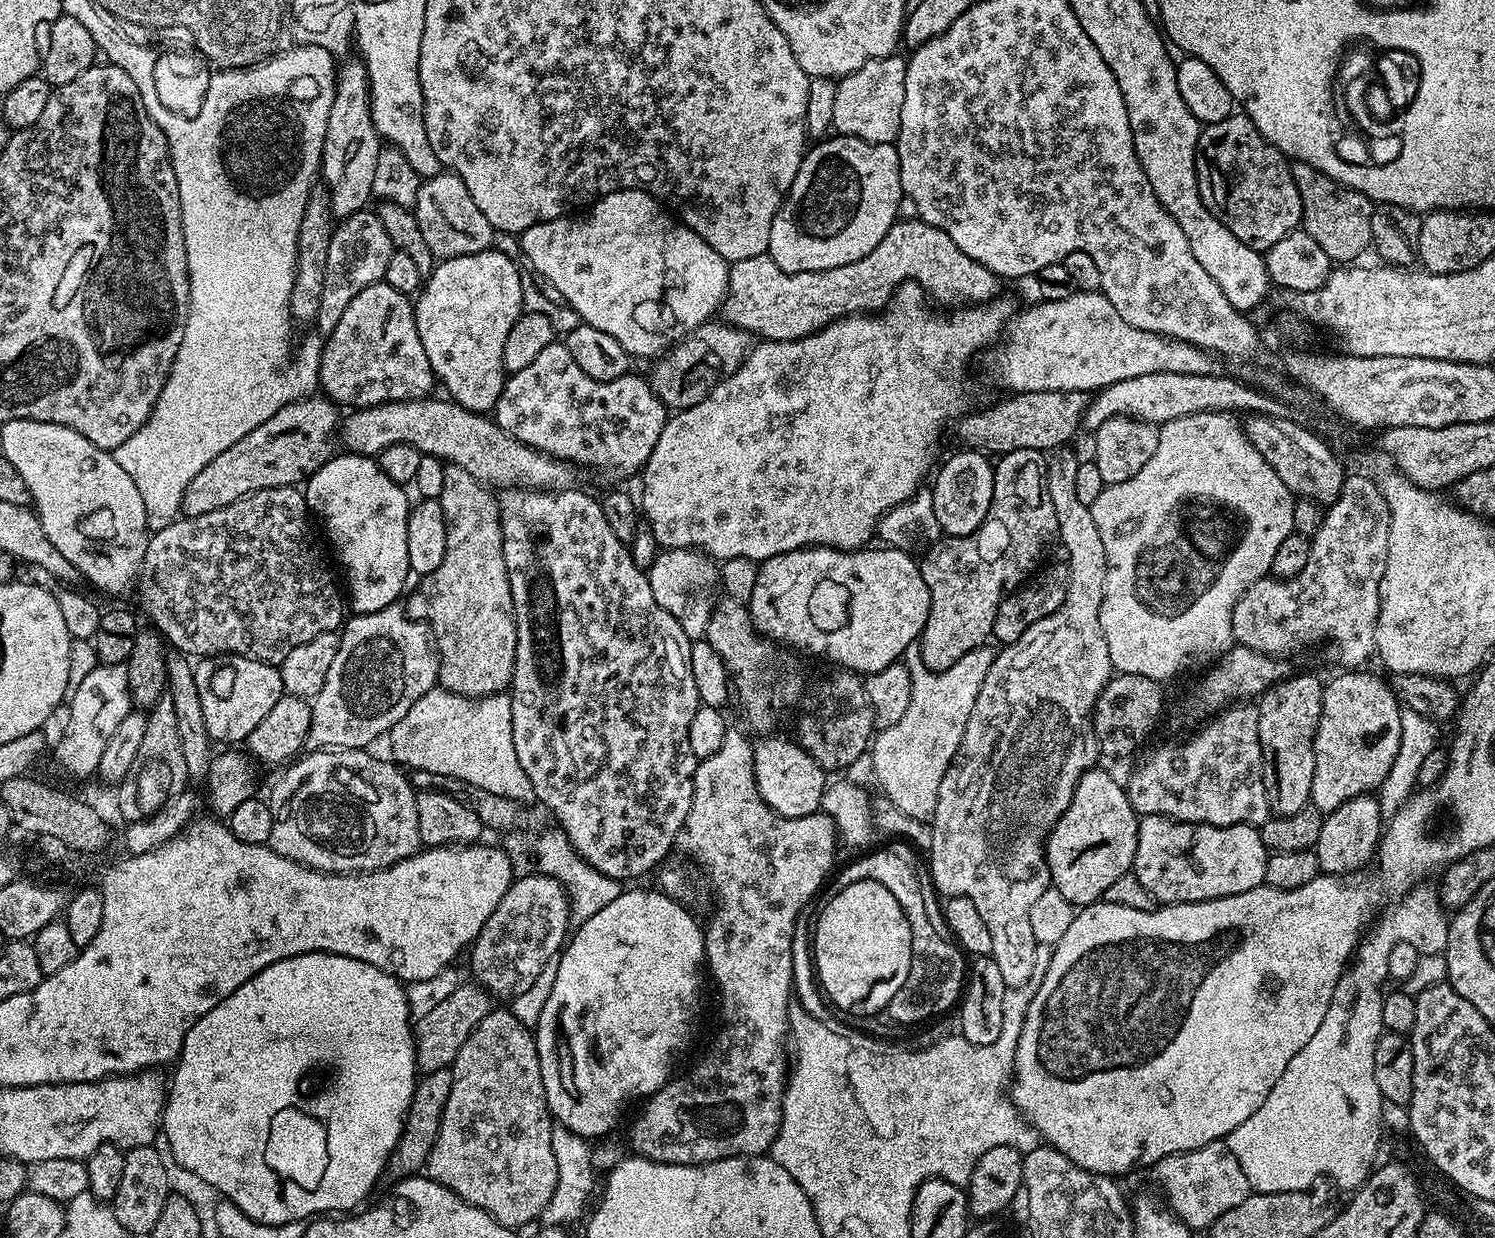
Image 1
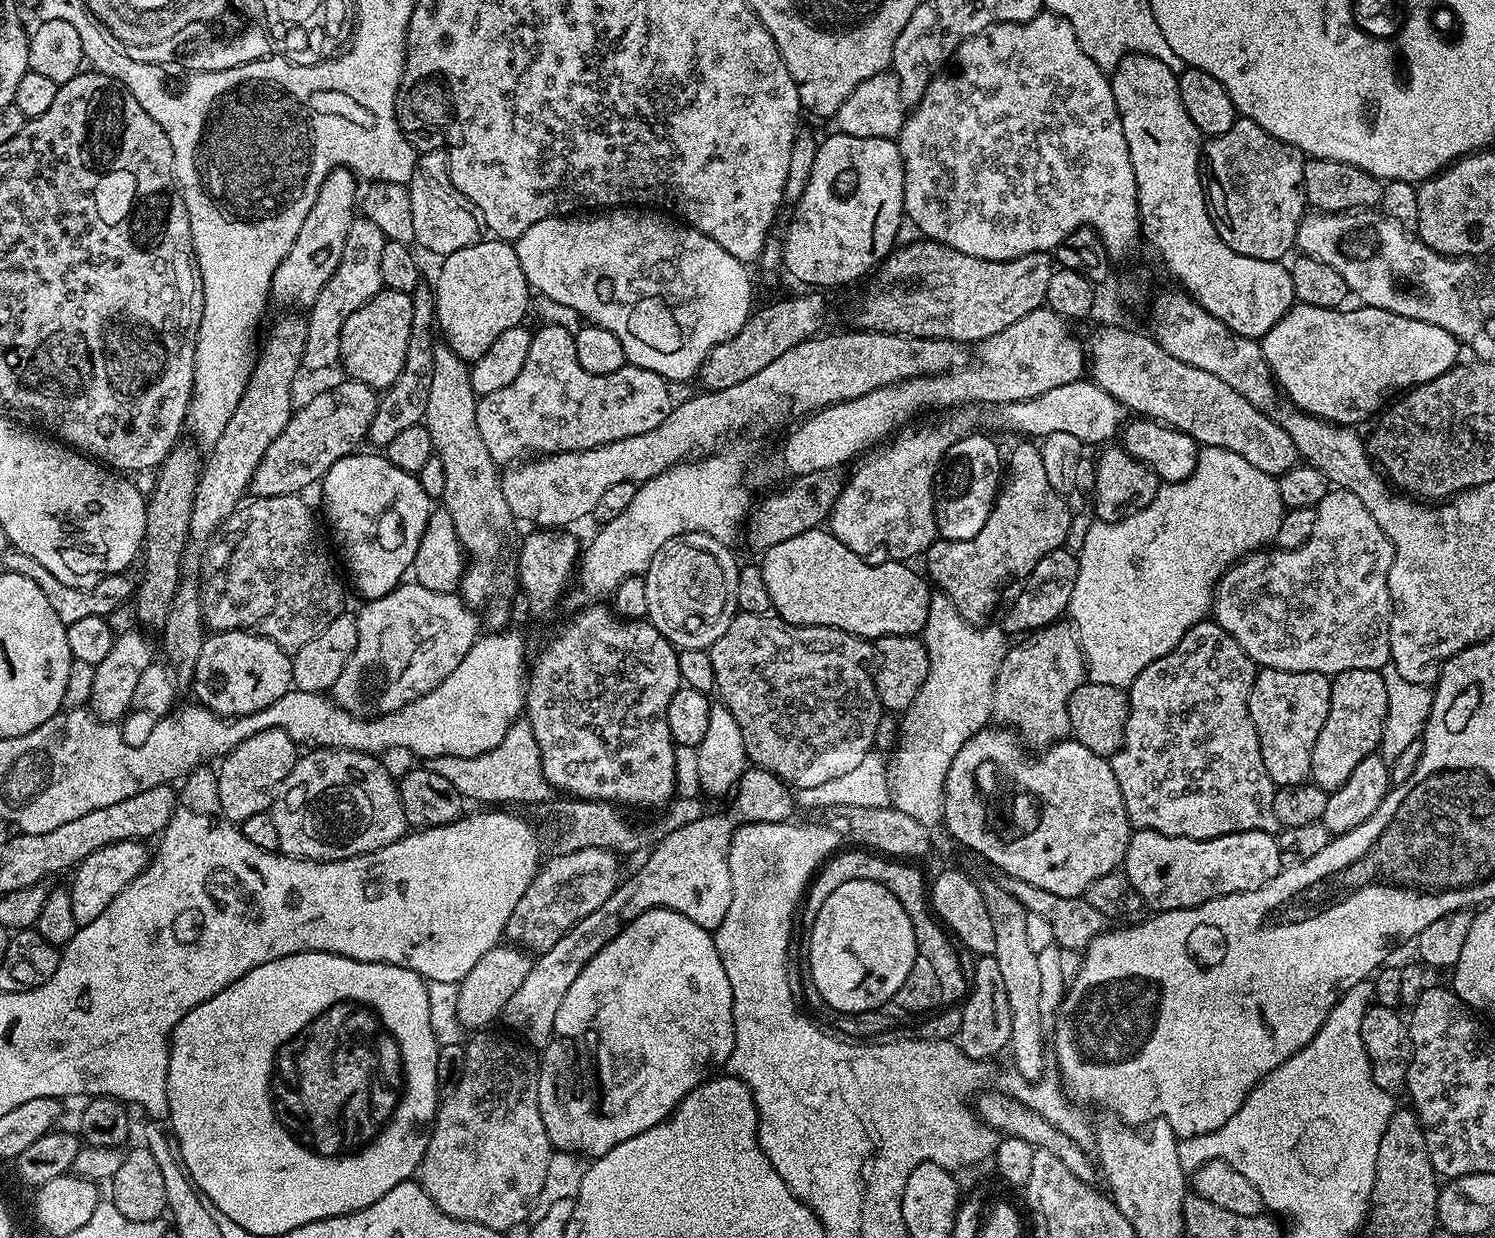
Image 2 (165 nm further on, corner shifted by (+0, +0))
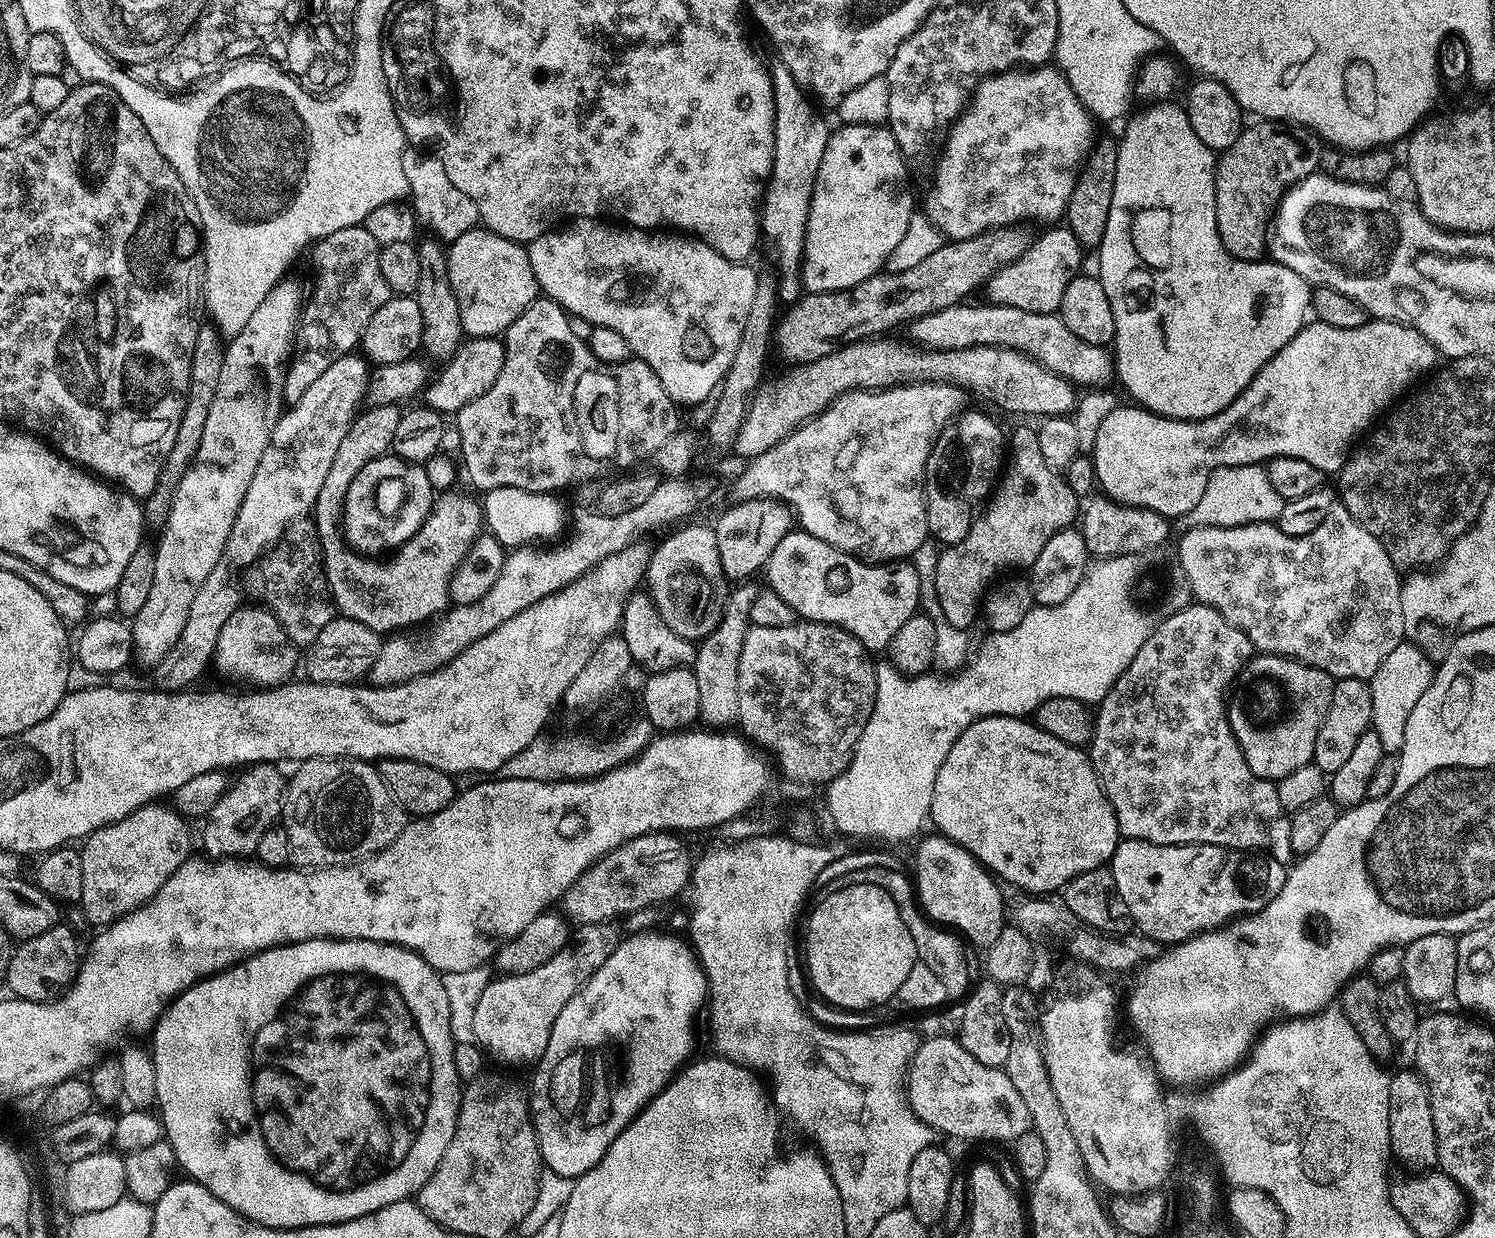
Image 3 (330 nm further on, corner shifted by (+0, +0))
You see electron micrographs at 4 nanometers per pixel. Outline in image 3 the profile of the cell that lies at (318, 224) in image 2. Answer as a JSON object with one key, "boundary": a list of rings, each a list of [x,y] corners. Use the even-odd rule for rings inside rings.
{"boundary":[[[285,278],[272,287],[266,298],[262,298],[262,306],[254,310],[250,322],[242,326],[239,334],[227,341],[222,378],[218,378],[214,406],[210,406],[210,415],[206,418],[205,429],[202,430],[202,442],[196,451],[195,460],[189,464],[176,487],[168,521],[159,533],[160,541],[154,544],[154,586],[150,589],[142,610],[138,610],[138,614],[130,620],[135,663],[145,664],[148,670],[155,669],[164,655],[172,649],[174,642],[178,642],[178,634],[182,634],[182,629],[186,627],[186,617],[190,615],[190,605],[194,602],[197,587],[206,582],[210,570],[214,570],[214,566],[220,561],[220,555],[234,526],[234,518],[242,506],[242,498],[246,498],[246,486],[250,486],[250,478],[254,478],[254,470],[258,470],[258,462],[262,462],[262,454],[266,454],[270,434],[280,421],[286,404],[284,377],[288,375],[288,365],[294,351],[296,334],[302,323],[305,303],[306,292],[300,289],[299,282]]]}

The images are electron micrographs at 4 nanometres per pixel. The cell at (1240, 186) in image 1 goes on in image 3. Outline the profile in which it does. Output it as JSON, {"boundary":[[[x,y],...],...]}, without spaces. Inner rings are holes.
{"boundary":[[[1260,120],[1252,122],[1238,134],[1234,146],[1225,148],[1219,153],[1216,161],[1216,221],[1218,234],[1222,238],[1222,246],[1234,258],[1241,262],[1245,260],[1260,260],[1263,252],[1270,248],[1270,225],[1274,213],[1280,206],[1280,200],[1295,186],[1299,180],[1305,180],[1320,167],[1322,144],[1307,128],[1293,126],[1279,120]]]}

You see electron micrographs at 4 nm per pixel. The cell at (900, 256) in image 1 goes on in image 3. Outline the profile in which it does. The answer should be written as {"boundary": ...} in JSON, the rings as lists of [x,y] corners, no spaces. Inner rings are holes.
{"boundary":[[[1052,226],[1041,232],[1044,233],[1037,240],[1035,237],[1029,243],[1022,258],[1002,266],[989,277],[986,293],[991,303],[1014,306],[1018,310],[1030,310],[1038,314],[1059,313],[1063,291],[1081,271],[1082,249],[1067,226]]]}

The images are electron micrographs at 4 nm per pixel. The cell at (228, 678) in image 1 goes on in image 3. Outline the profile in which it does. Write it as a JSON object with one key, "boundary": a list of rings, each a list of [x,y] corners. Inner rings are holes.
{"boundary":[[[242,606],[234,610],[226,626],[222,626],[222,634],[218,634],[214,668],[232,680],[248,684],[244,686],[267,690],[293,679],[292,671],[298,668],[298,648],[282,630],[272,612],[263,606],[252,607],[256,608]]]}

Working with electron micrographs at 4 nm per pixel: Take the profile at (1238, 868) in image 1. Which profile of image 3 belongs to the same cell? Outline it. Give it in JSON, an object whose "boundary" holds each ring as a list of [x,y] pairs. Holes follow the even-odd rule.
{"boundary":[[[1121,839],[1110,867],[1118,894],[1132,915],[1132,923],[1141,936],[1148,936],[1160,946],[1180,944],[1184,940],[1226,924],[1233,918],[1261,912],[1282,890],[1285,865],[1273,856],[1256,850],[1223,848],[1217,844],[1151,844],[1145,840]]]}

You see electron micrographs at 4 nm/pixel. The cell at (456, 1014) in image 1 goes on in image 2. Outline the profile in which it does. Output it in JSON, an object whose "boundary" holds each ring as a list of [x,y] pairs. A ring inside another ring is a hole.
{"boundary":[[[497,946],[486,950],[486,954],[474,962],[470,974],[466,974],[458,985],[458,1022],[461,1029],[484,1030],[492,1026],[510,998],[514,998],[514,990],[526,982],[526,974],[530,974],[533,963],[533,957],[525,949],[515,946]]]}

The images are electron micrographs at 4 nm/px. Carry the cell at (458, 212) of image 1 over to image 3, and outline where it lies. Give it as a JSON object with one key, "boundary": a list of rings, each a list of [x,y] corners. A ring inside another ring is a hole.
{"boundary":[[[416,146],[405,147],[402,154],[402,171],[406,173],[410,207],[416,213],[417,221],[429,228],[431,235],[441,242],[451,242],[462,238],[471,228],[480,224],[478,206],[450,182],[446,174],[446,166],[428,150],[421,150]]]}

